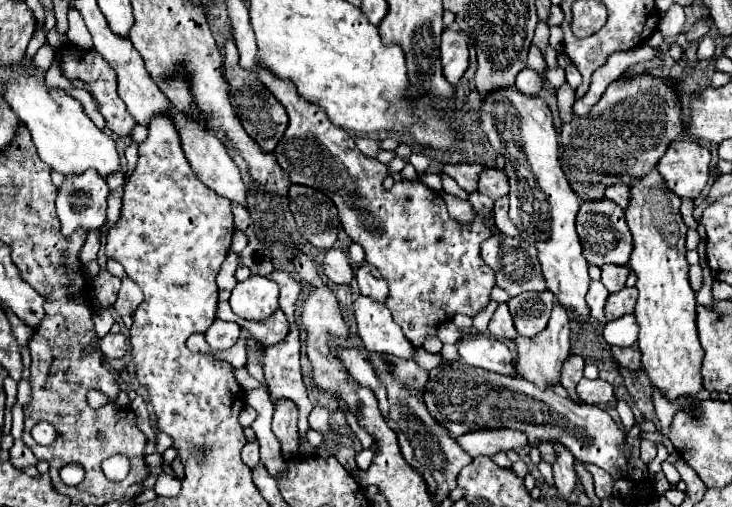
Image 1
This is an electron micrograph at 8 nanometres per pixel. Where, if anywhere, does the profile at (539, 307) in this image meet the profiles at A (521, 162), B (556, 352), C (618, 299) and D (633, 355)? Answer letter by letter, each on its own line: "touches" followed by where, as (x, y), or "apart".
A: touches (551, 293)
B: touches (544, 328)
C: apart
D: apart

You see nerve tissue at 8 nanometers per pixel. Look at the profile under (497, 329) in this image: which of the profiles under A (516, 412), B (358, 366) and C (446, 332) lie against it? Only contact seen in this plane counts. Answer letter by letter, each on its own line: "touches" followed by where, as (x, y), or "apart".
A: apart
B: apart
C: apart

